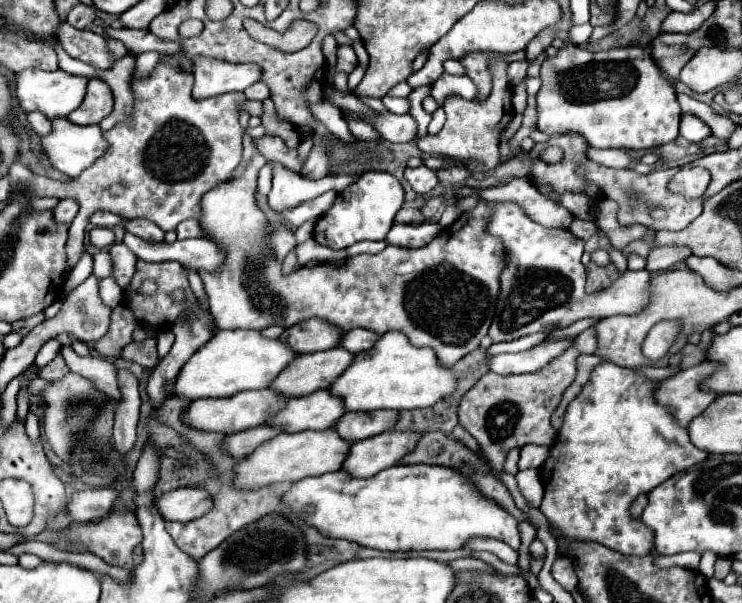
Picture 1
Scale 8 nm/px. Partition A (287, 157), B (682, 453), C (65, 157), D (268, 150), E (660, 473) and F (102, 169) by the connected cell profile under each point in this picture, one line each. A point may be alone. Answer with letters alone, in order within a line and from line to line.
A D
B E
C
F

